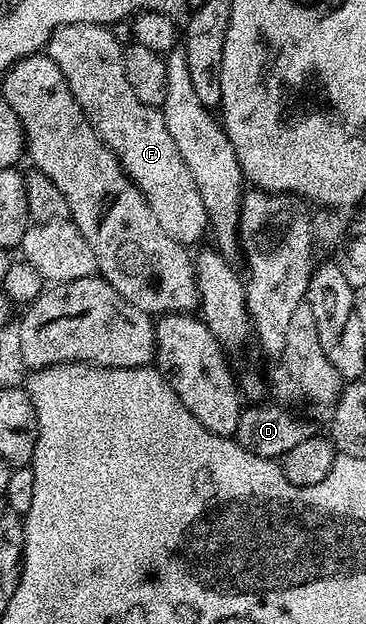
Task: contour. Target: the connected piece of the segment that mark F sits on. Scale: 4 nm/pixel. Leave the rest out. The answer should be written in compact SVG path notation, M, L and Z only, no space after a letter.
M103 23L56 27L48 36L46 54L62 69L70 93L74 93L93 129L100 134L100 140L115 153L122 169L134 181L142 197L146 197L150 209L154 209L158 225L162 225L174 241L185 245L198 242L209 230L206 205L202 205L198 185L194 185L194 177L190 177L190 169L166 129L162 111L142 105L130 81L126 81L124 47L116 39L113 28Z

